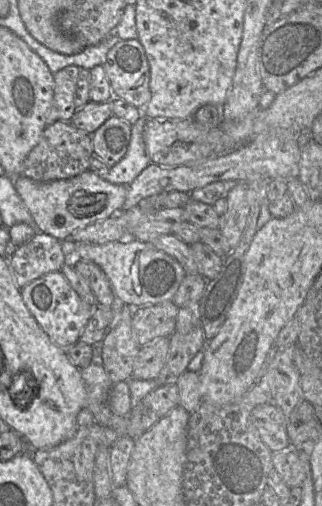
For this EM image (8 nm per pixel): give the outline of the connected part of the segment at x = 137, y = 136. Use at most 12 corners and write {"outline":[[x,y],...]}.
{"outline":[[142,115],[132,125],[125,156],[106,181],[129,186],[151,163]]}

